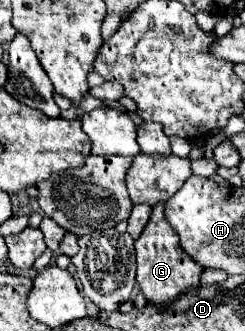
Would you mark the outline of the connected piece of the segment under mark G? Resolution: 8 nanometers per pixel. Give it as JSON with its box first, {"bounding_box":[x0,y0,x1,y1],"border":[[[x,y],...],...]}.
{"bounding_box":[134,202,204,304],"border":[[[158,202],[152,208],[150,220],[134,246],[136,246],[136,262],[138,262],[136,280],[148,302],[168,304],[168,300],[176,300],[176,296],[180,296],[180,292],[186,292],[188,288],[200,284],[200,274],[204,268],[182,250],[180,236],[176,236],[176,232],[172,232],[172,226],[168,224],[168,220],[164,216],[164,202]]]}

